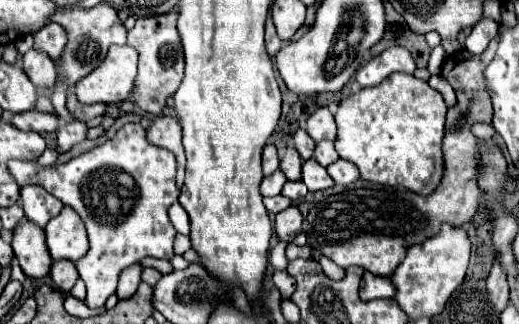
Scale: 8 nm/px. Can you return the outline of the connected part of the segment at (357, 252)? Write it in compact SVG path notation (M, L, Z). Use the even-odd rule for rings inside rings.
M497 38L491 40L487 50L479 56L459 50L447 56L441 66L441 76L453 86L459 100L457 106L447 112L441 184L429 196L419 196L407 188L375 186L351 188L313 204L305 218L305 234L315 240L315 248L323 256L331 258L341 268L361 266L377 276L391 276L411 244L435 236L443 222L463 226L475 216L477 206L483 202L483 192L477 186L477 138L471 134L471 124L491 122L493 118L491 98L483 84L483 68L491 62L491 56L495 56L495 44Z

